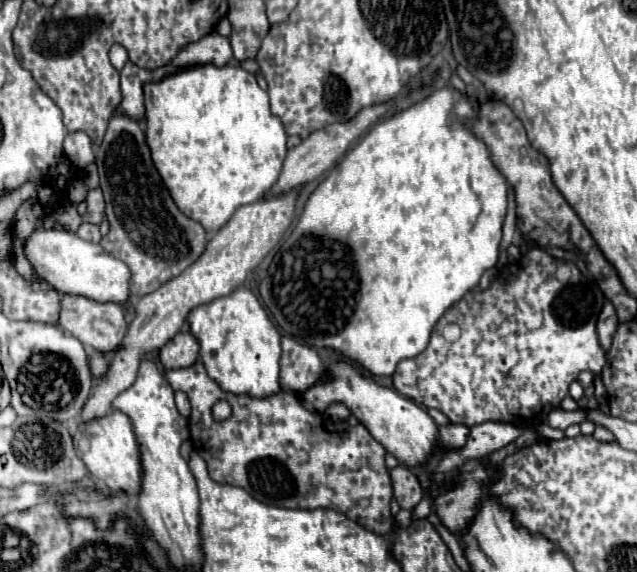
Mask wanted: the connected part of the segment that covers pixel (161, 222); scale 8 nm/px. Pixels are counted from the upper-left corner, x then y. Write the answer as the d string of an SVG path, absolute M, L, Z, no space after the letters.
M115 113L109 121L95 165L99 169L107 219L111 223L111 231L101 239L101 247L129 265L131 293L143 297L161 285L161 271L169 271L171 277L177 277L201 255L205 249L205 229L201 223L185 217L173 203L151 161L151 151L141 125L127 115Z

